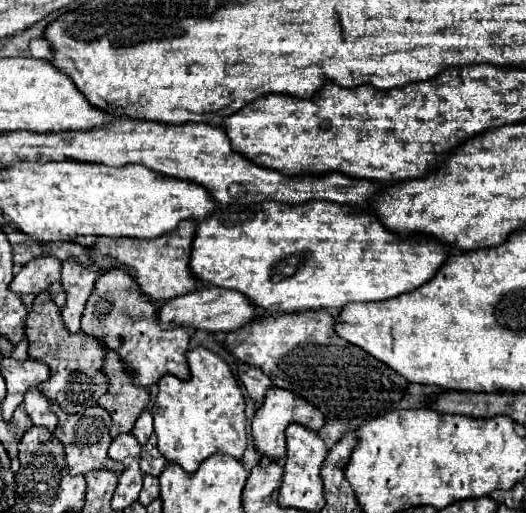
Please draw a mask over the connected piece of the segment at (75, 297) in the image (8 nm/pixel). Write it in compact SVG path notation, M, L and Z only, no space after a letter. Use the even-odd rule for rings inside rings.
M69 260L63 264L61 270L61 286L67 292L67 304L61 310L65 328L75 334L79 332L79 322L81 322L81 314L85 308L85 302L93 290L93 284L97 280L97 272L83 268L81 264L77 264L75 260Z

